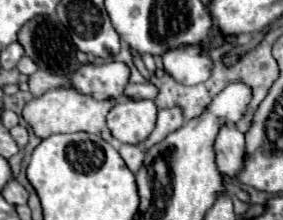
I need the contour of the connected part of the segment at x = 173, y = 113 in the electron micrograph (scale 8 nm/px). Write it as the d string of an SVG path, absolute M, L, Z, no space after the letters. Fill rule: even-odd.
M172 107L172 109L158 109L158 121L156 121L156 127L154 131L150 133L150 137L146 141L142 141L138 147L142 151L150 149L152 145L156 145L158 141L162 141L168 133L176 131L182 127L182 109L180 107Z

